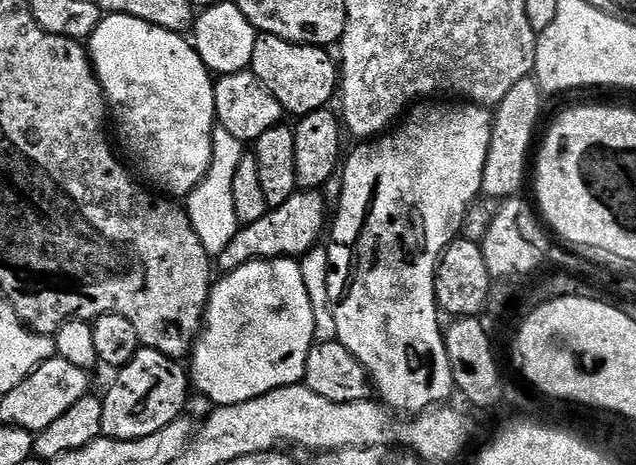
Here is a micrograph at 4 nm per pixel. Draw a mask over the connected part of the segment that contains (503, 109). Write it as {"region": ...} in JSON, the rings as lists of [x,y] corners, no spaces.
{"region":[[[531,77],[517,83],[509,91],[508,97],[504,97],[504,101],[499,103],[493,112],[494,128],[492,129],[492,137],[484,161],[484,173],[482,174],[481,194],[485,198],[505,201],[521,192],[518,190],[521,189],[522,182],[526,179],[526,158],[530,155],[530,146],[534,143],[534,130],[537,129],[538,118],[542,115],[542,98],[544,98],[544,92],[539,87],[538,80]]]}

